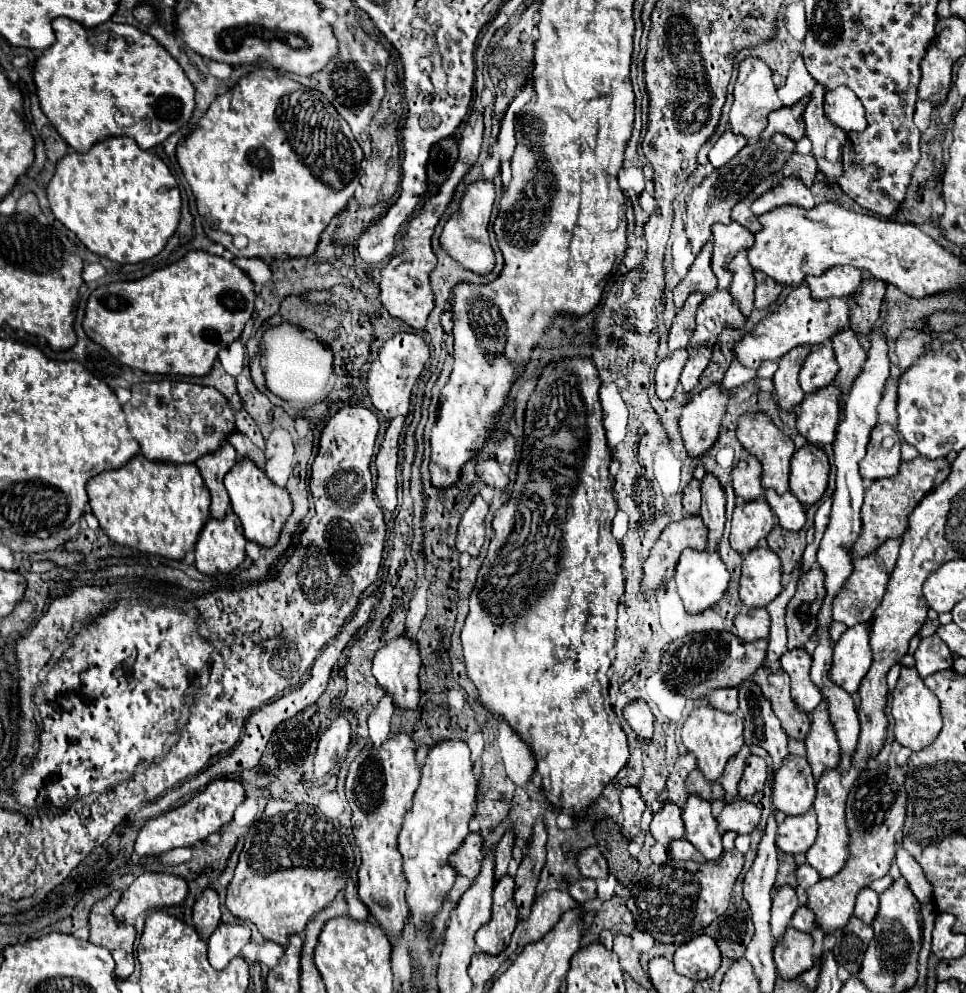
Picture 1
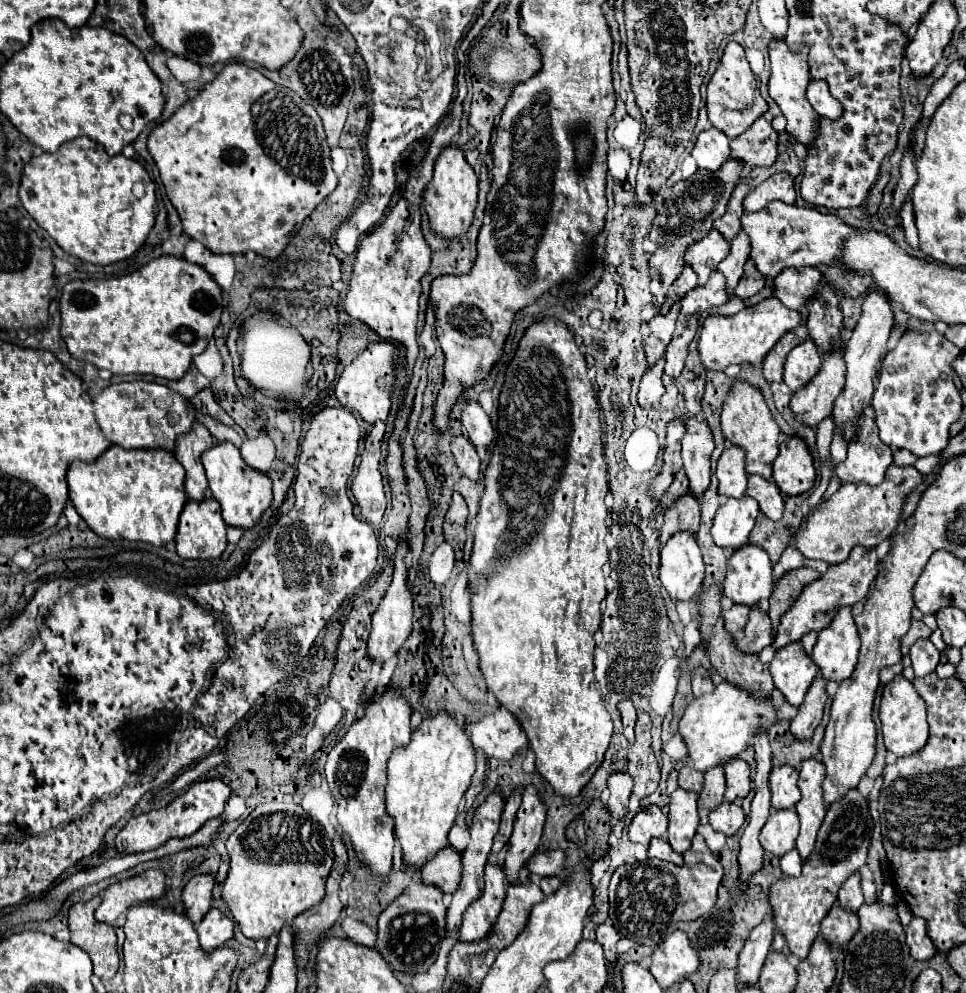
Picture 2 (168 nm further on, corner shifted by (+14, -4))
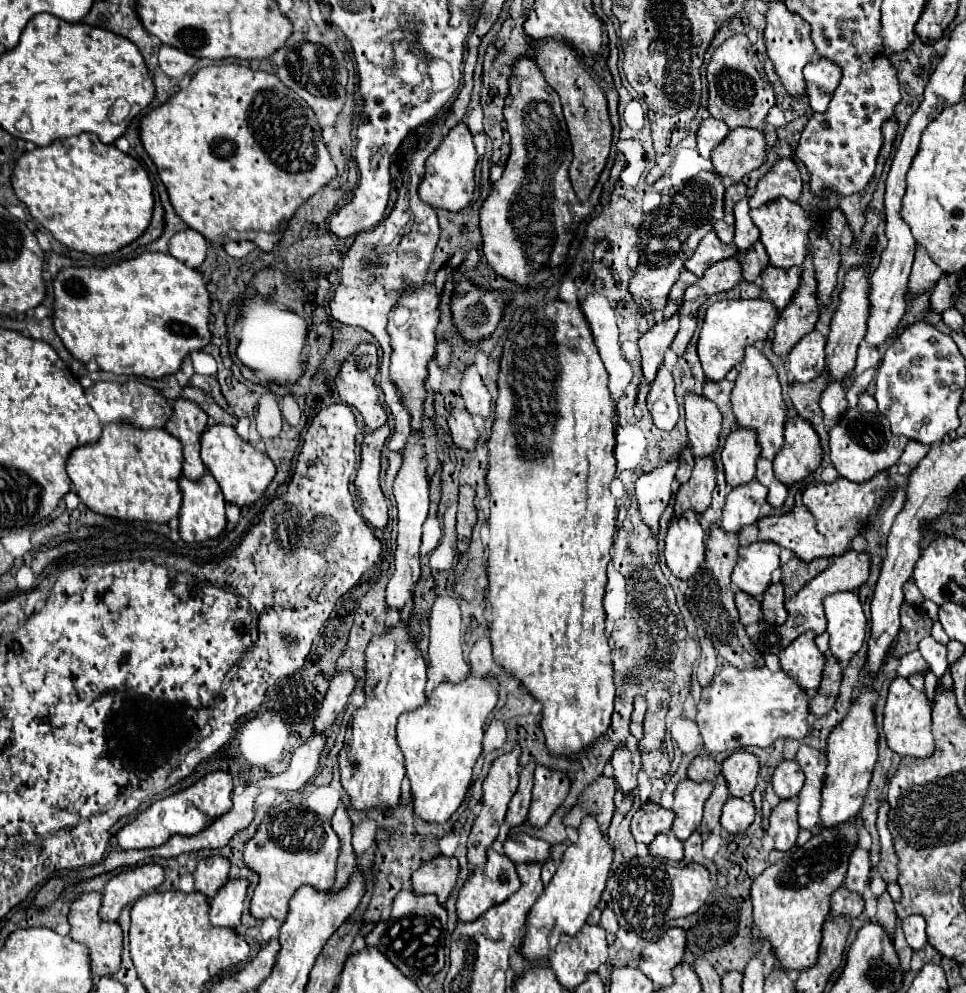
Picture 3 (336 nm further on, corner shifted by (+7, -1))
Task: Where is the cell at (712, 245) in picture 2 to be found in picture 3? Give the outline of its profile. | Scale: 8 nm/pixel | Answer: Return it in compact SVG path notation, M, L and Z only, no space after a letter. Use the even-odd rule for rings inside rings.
M710 230L698 244L696 252L692 258L688 258L684 262L684 268L694 272L698 278L706 272L706 268L710 268L714 262L720 262L724 258L730 258L736 254L736 246L732 244L722 244L718 238L716 238L716 232Z

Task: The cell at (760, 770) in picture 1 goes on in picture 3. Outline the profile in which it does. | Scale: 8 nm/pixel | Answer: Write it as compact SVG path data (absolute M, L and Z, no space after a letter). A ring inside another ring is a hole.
M736 750L722 762L722 774L732 796L748 796L754 792L758 776L758 758L750 752Z

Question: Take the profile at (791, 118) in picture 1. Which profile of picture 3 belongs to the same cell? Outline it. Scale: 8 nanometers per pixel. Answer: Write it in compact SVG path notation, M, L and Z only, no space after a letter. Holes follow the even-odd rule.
M736 128L712 150L712 172L722 180L740 182L744 174L762 166L766 160L764 132L754 128Z

